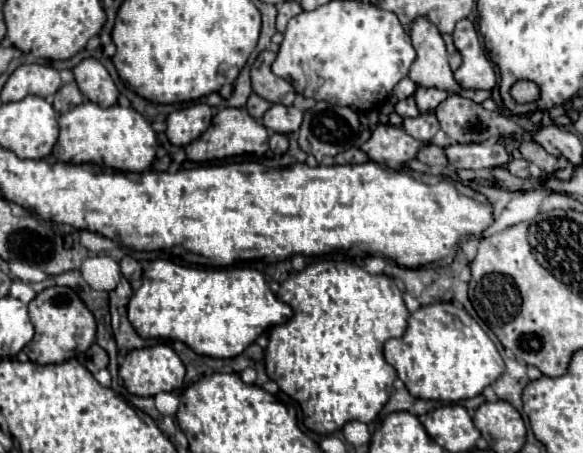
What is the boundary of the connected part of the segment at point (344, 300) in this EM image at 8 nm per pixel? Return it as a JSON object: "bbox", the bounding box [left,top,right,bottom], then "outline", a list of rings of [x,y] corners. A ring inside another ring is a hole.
{"bbox":[265,260,409,436],"outline":[[[321,260],[291,274],[281,284],[277,298],[293,308],[293,318],[283,326],[275,326],[269,334],[269,346],[265,348],[267,374],[287,396],[299,402],[305,428],[315,434],[329,436],[351,420],[365,424],[375,420],[379,410],[389,400],[393,380],[397,376],[395,368],[383,358],[383,344],[391,338],[401,338],[409,318],[403,294],[395,282],[385,274],[369,274],[353,262]]]}

